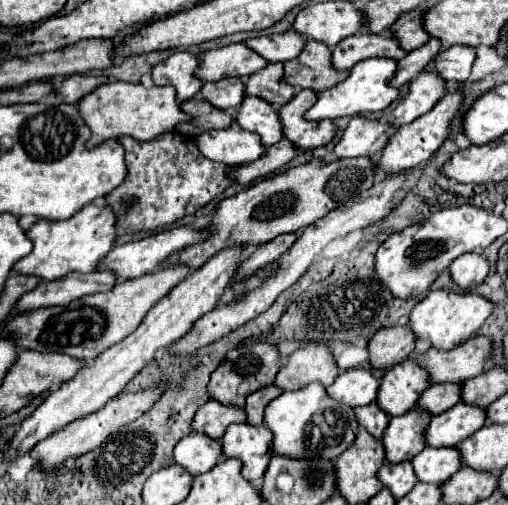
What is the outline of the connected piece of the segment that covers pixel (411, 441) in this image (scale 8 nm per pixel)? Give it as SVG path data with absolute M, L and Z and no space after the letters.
M421 408L391 418L387 430L383 432L385 460L391 464L399 464L419 454L425 448L423 432L429 426L429 420L431 416Z

